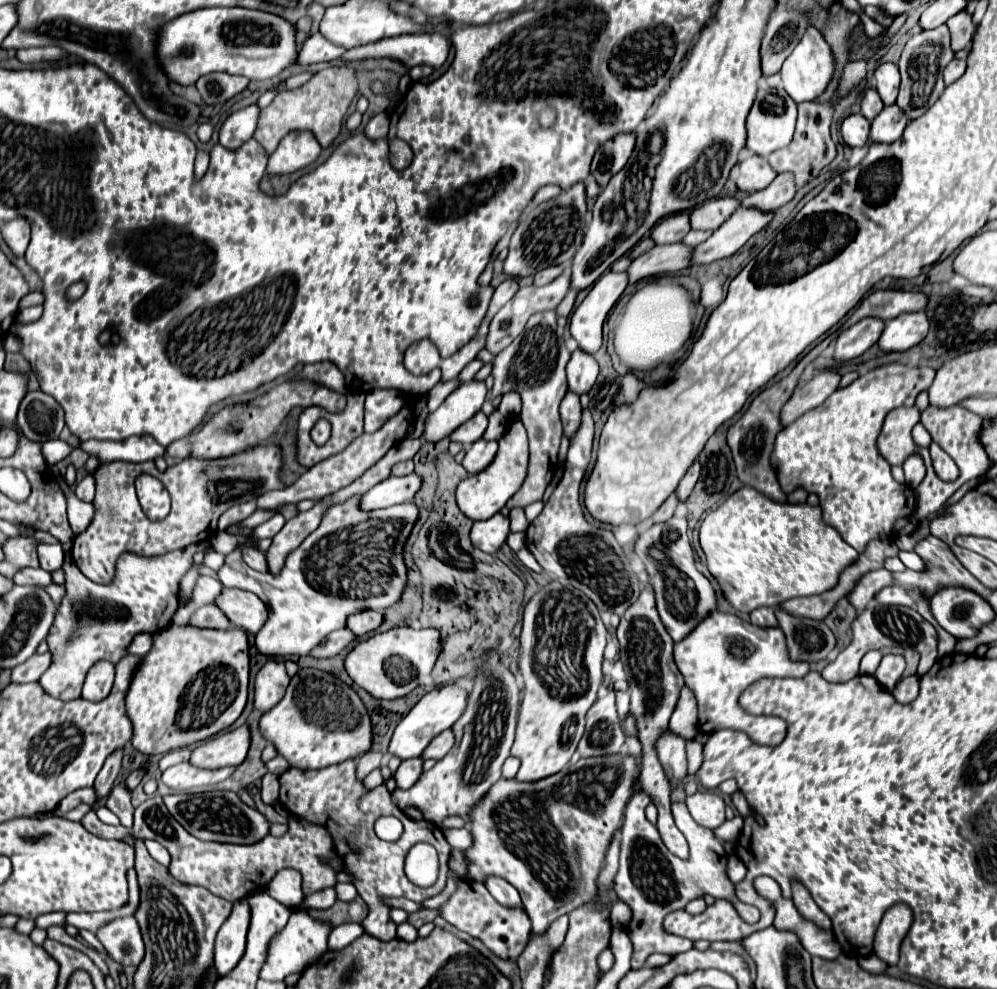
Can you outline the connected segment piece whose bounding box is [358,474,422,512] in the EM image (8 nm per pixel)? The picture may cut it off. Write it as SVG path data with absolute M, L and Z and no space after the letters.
M408 474L402 478L386 478L382 480L382 484L376 484L374 488L370 488L370 492L360 496L360 508L362 510L380 510L380 508L388 508L388 506L396 506L402 502L410 502L414 498L414 494L418 492L422 480L416 474Z

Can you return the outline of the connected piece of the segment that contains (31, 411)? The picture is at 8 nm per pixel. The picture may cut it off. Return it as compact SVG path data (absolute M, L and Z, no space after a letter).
M28 392L20 404L18 426L28 440L38 444L54 440L64 428L64 410L46 392Z

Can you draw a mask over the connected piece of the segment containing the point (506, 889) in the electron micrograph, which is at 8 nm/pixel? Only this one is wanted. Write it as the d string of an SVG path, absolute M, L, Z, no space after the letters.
M488 876L484 880L484 886L490 890L490 894L502 904L502 906L522 906L520 894L514 890L514 886L500 876Z

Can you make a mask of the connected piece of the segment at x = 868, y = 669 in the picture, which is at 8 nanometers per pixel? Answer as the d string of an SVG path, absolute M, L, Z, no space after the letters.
M872 650L868 652L864 658L862 658L862 664L860 664L860 674L874 674L878 664L882 660L882 652L880 650Z

